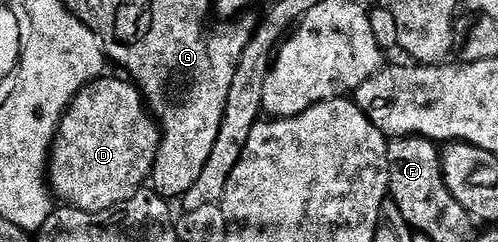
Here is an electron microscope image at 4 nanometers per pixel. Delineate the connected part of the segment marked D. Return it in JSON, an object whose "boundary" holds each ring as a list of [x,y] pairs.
{"boundary":[[[101,77],[86,84],[74,97],[60,122],[48,156],[48,186],[61,204],[83,211],[105,211],[145,186],[160,148],[160,128],[152,118],[139,87],[127,78]]]}

